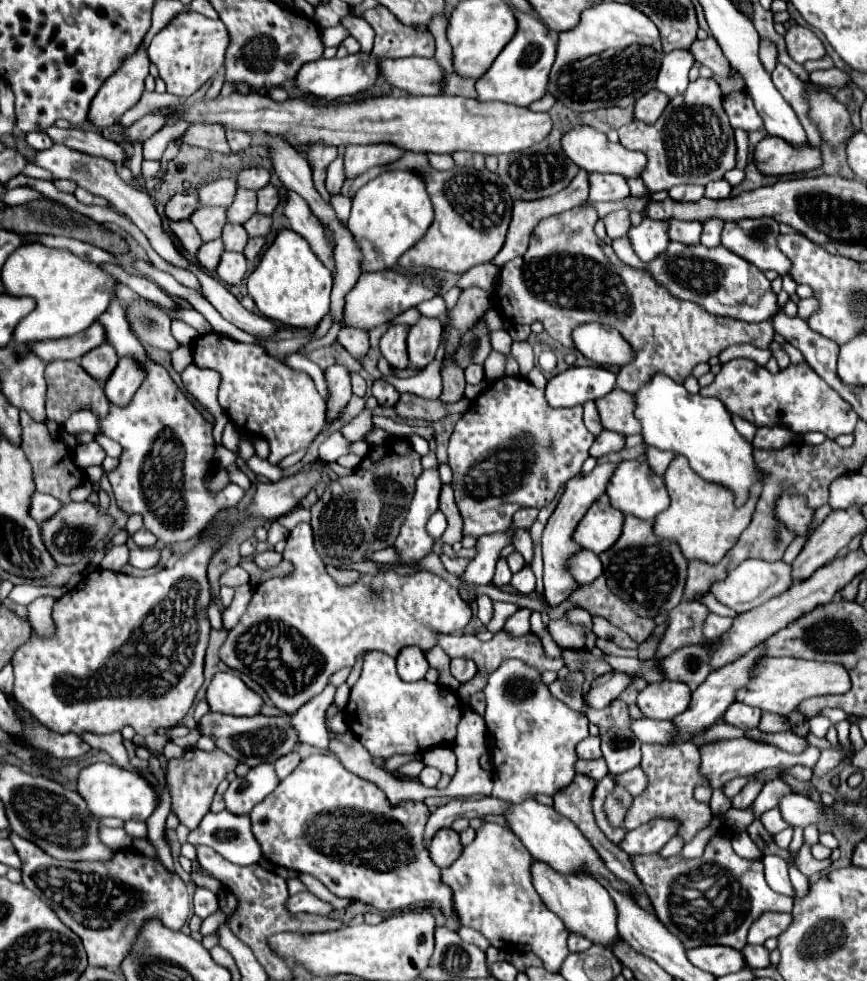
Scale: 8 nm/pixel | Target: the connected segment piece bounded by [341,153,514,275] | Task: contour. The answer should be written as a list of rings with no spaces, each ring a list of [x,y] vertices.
[[[404,153],[398,161],[386,166],[369,169],[356,179],[345,180],[341,194],[353,197],[355,193],[369,180],[380,173],[392,170],[416,171],[422,175],[428,195],[434,205],[434,223],[426,231],[424,239],[416,243],[410,251],[400,257],[400,267],[430,267],[442,269],[450,273],[466,273],[470,267],[480,263],[490,263],[496,253],[502,249],[506,231],[512,217],[512,203],[514,199],[508,195],[508,187],[498,173],[488,169],[474,169],[474,167],[454,167],[450,171],[436,171],[430,167],[428,157],[424,153]]]

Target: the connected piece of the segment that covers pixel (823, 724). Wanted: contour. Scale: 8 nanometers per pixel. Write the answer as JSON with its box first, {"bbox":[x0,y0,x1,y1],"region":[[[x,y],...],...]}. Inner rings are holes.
{"bbox":[810,715,832,737],"region":[[[824,715],[814,717],[814,719],[810,719],[810,733],[816,735],[816,737],[824,737],[830,725],[832,725],[832,723],[830,723],[828,717],[824,717]]]}

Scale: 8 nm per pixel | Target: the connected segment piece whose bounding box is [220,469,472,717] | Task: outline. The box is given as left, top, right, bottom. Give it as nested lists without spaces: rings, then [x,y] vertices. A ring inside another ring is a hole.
[[[436,469],[422,471],[422,475],[416,479],[414,497],[410,503],[410,511],[406,515],[404,527],[400,527],[400,535],[396,537],[394,549],[398,551],[398,561],[388,563],[386,571],[378,571],[374,575],[362,573],[360,579],[352,585],[340,587],[328,573],[322,563],[322,559],[315,548],[314,536],[310,523],[298,523],[290,535],[286,549],[282,553],[284,561],[290,561],[294,571],[290,575],[272,577],[264,583],[260,583],[254,589],[254,597],[246,609],[246,613],[240,617],[238,625],[228,633],[224,645],[220,647],[222,661],[244,675],[248,675],[252,681],[256,681],[270,701],[276,705],[276,709],[284,711],[288,717],[292,717],[304,703],[308,703],[312,697],[316,697],[330,681],[330,677],[340,671],[346,665],[354,665],[356,659],[370,651],[382,651],[390,657],[396,657],[402,647],[420,647],[424,653],[438,645],[438,635],[450,635],[454,631],[464,629],[468,621],[472,619],[470,605],[464,603],[458,595],[458,591],[440,575],[430,571],[414,571],[412,575],[398,575],[392,565],[418,565],[426,555],[432,553],[434,539],[426,531],[428,519],[438,511],[438,497],[440,497],[440,477]],[[280,623],[286,627],[292,627],[300,633],[302,639],[280,639]]]

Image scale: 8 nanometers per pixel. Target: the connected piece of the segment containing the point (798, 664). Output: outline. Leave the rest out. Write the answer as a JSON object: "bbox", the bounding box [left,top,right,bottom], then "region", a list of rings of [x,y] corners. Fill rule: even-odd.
{"bbox":[736,657,850,717],"region":[[[766,657],[756,663],[752,679],[748,681],[746,687],[742,687],[736,693],[736,701],[786,717],[804,699],[830,695],[830,693],[838,695],[838,693],[846,693],[848,689],[850,689],[850,677],[846,669],[836,663],[818,663],[818,661],[804,661],[792,657],[780,657],[780,659]]]}

